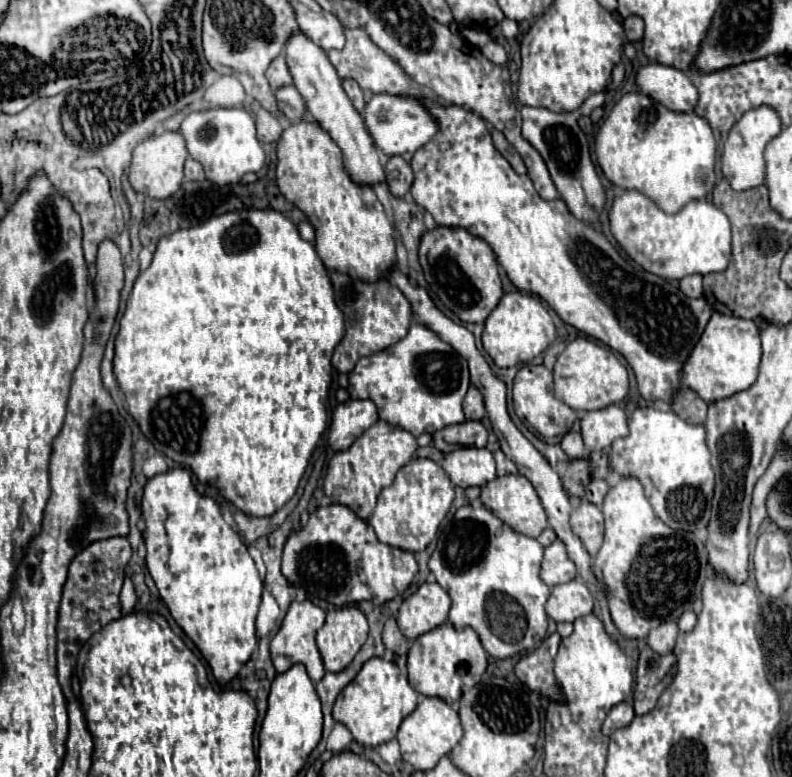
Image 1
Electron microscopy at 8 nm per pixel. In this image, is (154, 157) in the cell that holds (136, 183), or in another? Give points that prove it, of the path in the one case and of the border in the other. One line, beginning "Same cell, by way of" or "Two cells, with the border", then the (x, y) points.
Same cell, by way of (144, 170)

